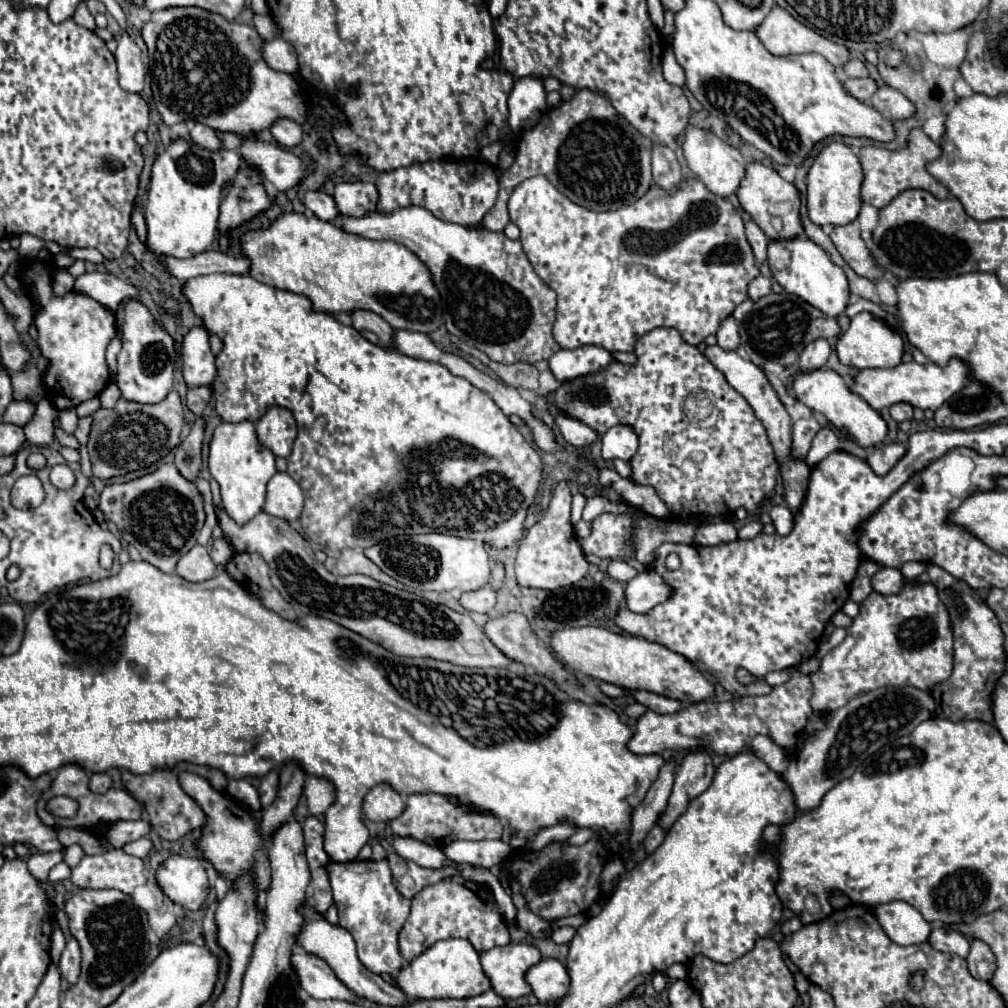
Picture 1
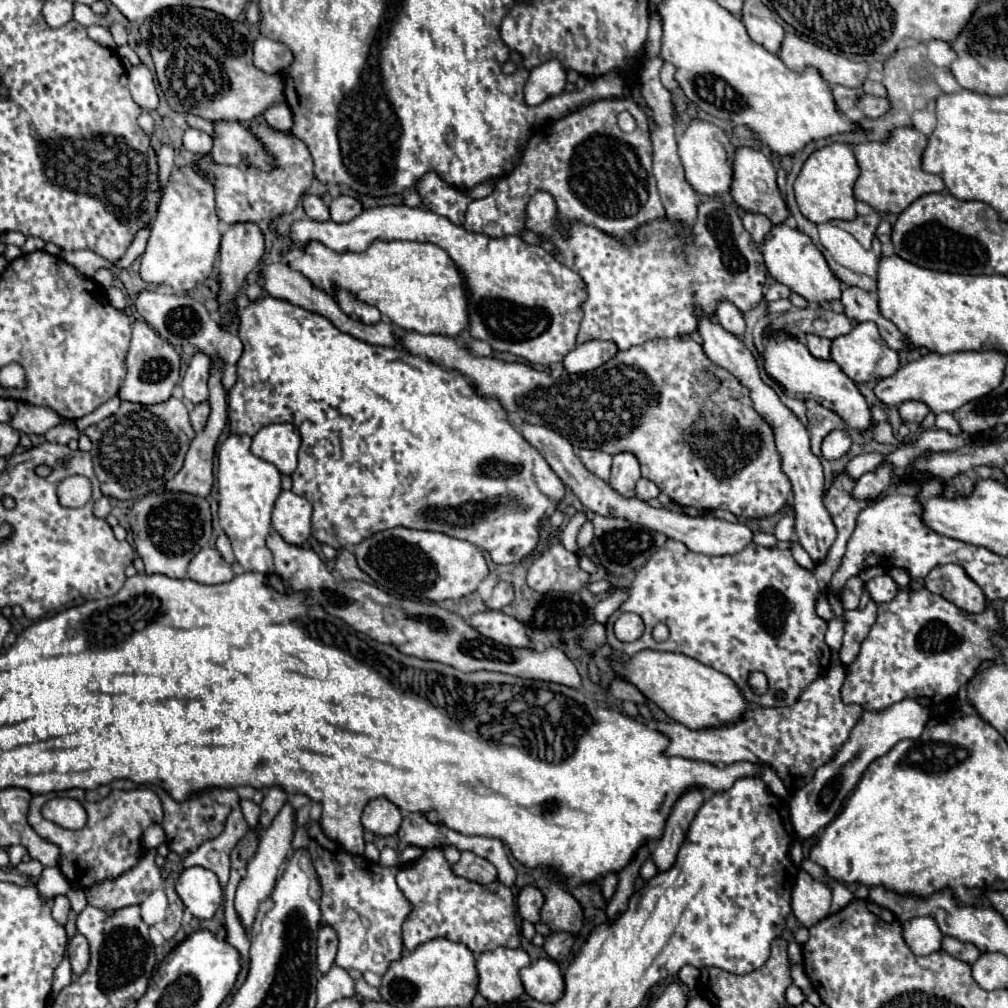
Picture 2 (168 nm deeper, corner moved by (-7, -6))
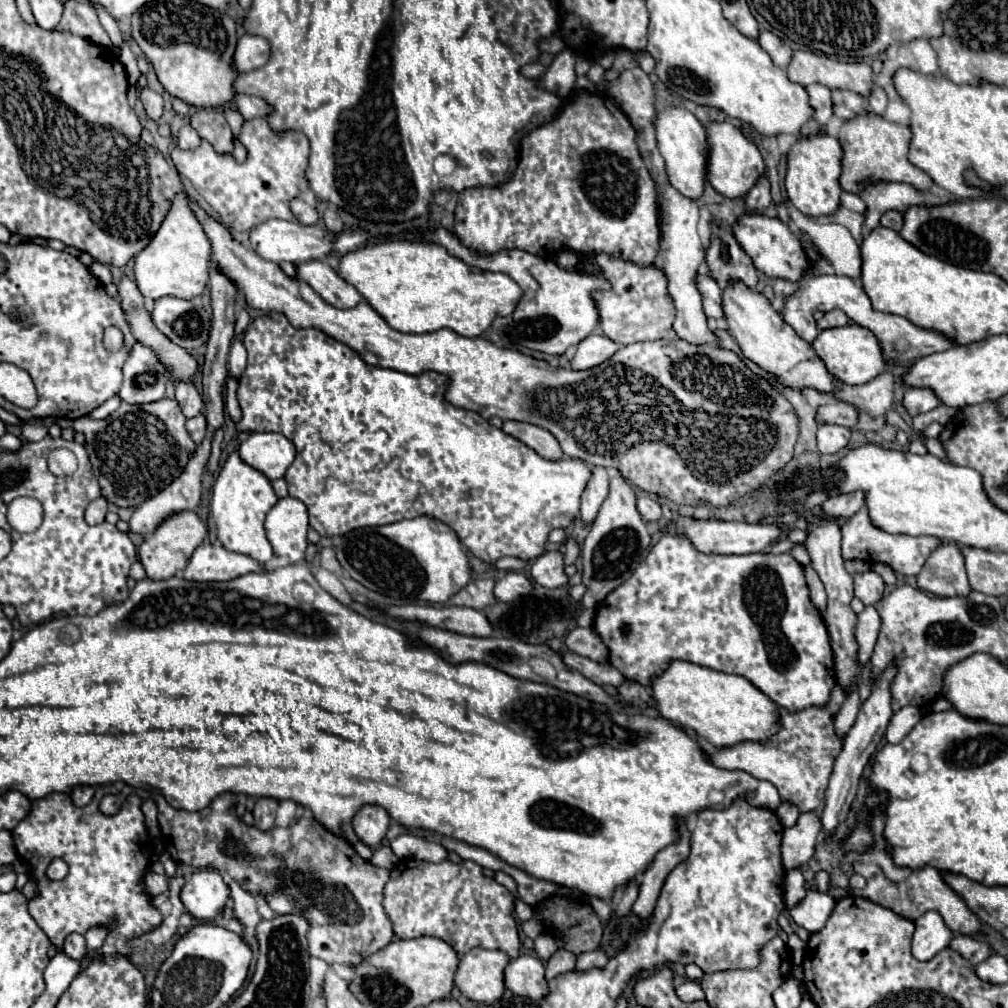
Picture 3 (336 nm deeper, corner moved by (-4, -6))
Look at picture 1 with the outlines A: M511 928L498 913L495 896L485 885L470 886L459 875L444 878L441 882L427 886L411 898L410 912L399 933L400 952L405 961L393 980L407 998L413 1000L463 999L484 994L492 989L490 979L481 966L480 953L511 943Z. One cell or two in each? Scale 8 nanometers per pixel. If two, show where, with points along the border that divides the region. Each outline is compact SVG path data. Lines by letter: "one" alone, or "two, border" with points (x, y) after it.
A: two, border (479, 953), (463, 937), (450, 937), (436, 941), (414, 959), (405, 963)

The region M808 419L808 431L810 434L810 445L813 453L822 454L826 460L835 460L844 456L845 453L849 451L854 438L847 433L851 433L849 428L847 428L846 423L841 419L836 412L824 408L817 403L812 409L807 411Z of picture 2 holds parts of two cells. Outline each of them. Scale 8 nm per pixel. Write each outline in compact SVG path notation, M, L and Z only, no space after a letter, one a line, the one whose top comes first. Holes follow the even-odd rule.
M817 403L807 411L810 445L813 453L820 454L822 440L835 429L846 429L847 425L836 412Z
M849 428L835 429L829 432L824 440L822 440L820 454L829 461L844 456L854 441L854 438L851 439L851 436L847 433L851 433Z

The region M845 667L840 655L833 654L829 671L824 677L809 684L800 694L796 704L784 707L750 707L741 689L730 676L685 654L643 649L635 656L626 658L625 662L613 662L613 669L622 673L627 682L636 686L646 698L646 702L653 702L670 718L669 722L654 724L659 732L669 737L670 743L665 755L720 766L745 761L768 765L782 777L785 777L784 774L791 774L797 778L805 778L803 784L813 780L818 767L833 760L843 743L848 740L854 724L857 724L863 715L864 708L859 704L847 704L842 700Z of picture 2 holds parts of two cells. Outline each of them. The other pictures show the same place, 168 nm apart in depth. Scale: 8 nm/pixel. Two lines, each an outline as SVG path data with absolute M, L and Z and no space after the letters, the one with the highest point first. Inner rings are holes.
M643 649L625 662L613 662L613 669L636 686L647 701L661 708L670 721L690 730L705 730L734 724L748 712L749 703L737 683L715 668L685 654Z
M833 654L829 671L824 677L809 684L796 704L784 707L749 707L741 720L734 724L702 731L690 730L674 721L657 722L654 724L655 728L670 740L665 755L720 766L745 761L768 765L782 777L785 777L784 774L791 774L797 778L805 778L802 782L806 784L813 780L818 767L833 760L843 743L848 740L854 724L863 715L864 708L859 704L847 704L842 700L845 667L840 655Z

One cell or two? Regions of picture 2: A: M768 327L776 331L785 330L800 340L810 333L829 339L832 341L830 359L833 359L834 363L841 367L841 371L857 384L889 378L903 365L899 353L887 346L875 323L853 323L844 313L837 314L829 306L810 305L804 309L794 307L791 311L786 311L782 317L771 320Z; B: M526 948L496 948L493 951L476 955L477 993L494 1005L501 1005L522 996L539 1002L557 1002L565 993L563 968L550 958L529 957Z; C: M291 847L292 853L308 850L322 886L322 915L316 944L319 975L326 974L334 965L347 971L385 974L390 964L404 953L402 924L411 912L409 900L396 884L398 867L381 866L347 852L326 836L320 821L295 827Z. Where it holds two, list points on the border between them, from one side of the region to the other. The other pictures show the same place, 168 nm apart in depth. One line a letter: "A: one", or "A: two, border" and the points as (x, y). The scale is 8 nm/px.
A: two, border (854, 323), (847, 333), (837, 335), (832, 341)
B: two, border (533, 958), (518, 972), (525, 995)
C: two, border (320, 927), (328, 925), (336, 934), (337, 949), (333, 960), (334, 964)

